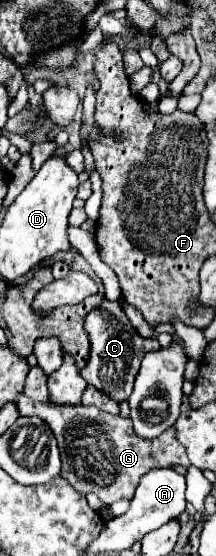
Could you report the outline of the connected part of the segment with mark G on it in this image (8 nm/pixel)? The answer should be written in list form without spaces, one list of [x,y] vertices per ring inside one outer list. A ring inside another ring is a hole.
[[[24,393],[16,395],[16,405],[20,415],[38,415],[54,431],[62,457],[60,477],[82,495],[96,493],[104,505],[118,499],[132,499],[132,487],[138,487],[140,477],[154,467],[190,467],[186,451],[176,439],[174,427],[168,427],[156,439],[144,439],[134,433],[130,417],[112,415],[94,405],[58,405],[52,401],[40,403],[32,401]]]

